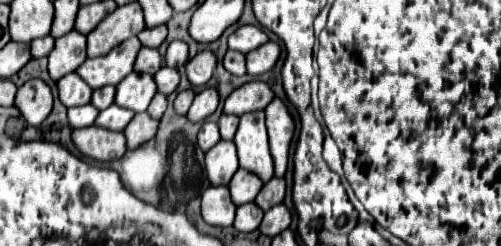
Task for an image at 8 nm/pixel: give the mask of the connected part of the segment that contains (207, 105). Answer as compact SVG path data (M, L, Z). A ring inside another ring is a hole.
M207 87L207 89L203 89L203 91L199 91L195 95L195 99L193 99L191 107L189 107L187 119L191 123L201 123L201 121L205 121L217 109L217 105L219 105L219 93L217 93L217 89Z

